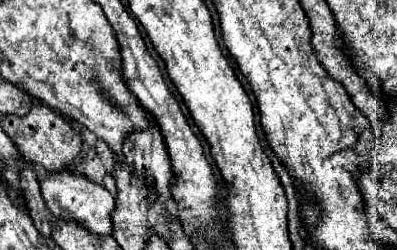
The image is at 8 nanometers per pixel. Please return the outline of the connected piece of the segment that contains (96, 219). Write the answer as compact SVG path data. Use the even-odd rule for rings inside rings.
M63 170L57 174L51 172L47 178L39 180L39 186L43 200L55 218L75 220L91 234L111 234L111 212L115 208L115 198L103 186L89 182L89 178L81 178L81 174L75 174L71 170Z

